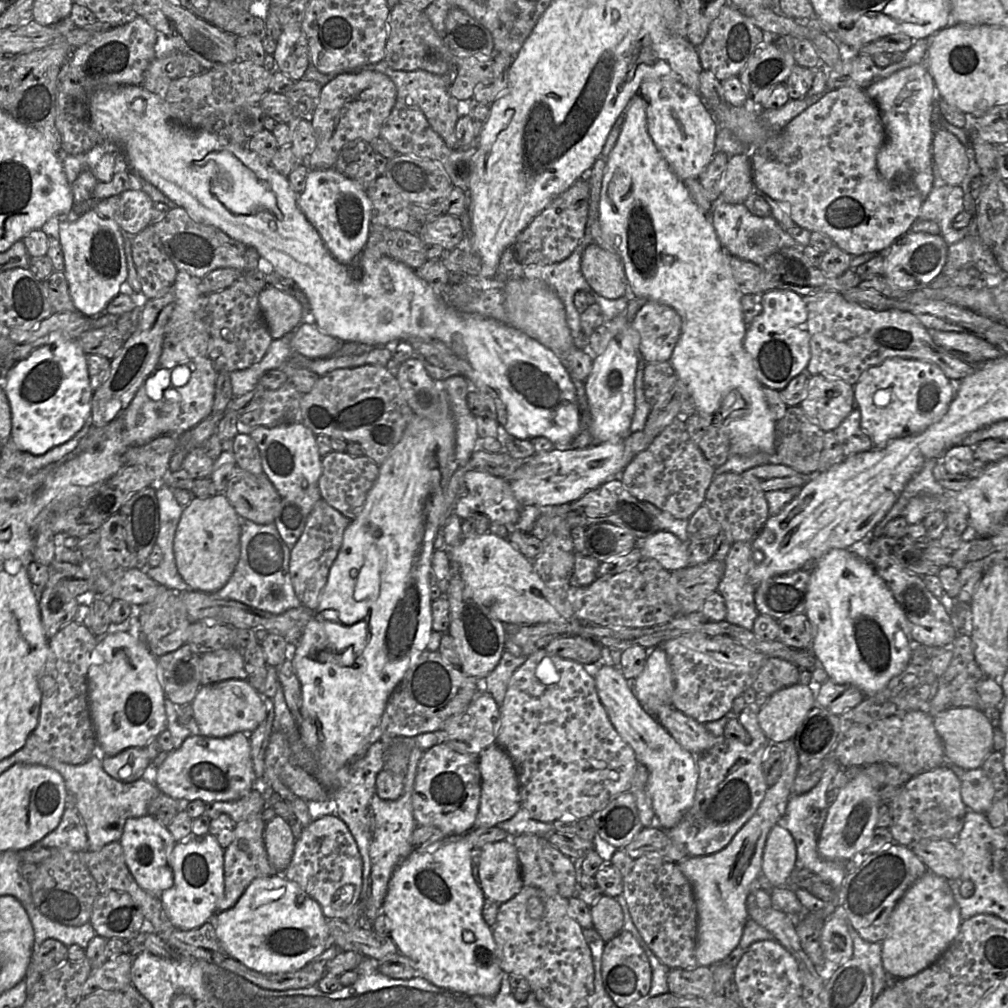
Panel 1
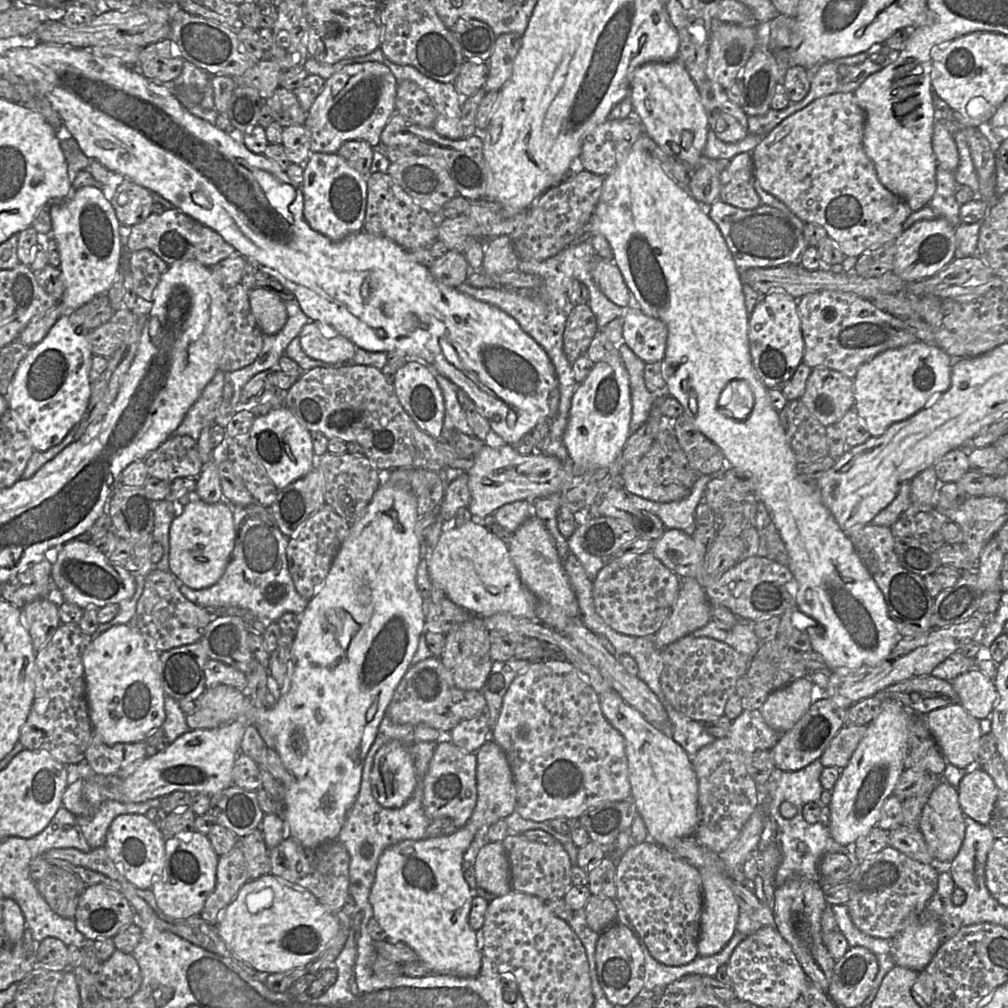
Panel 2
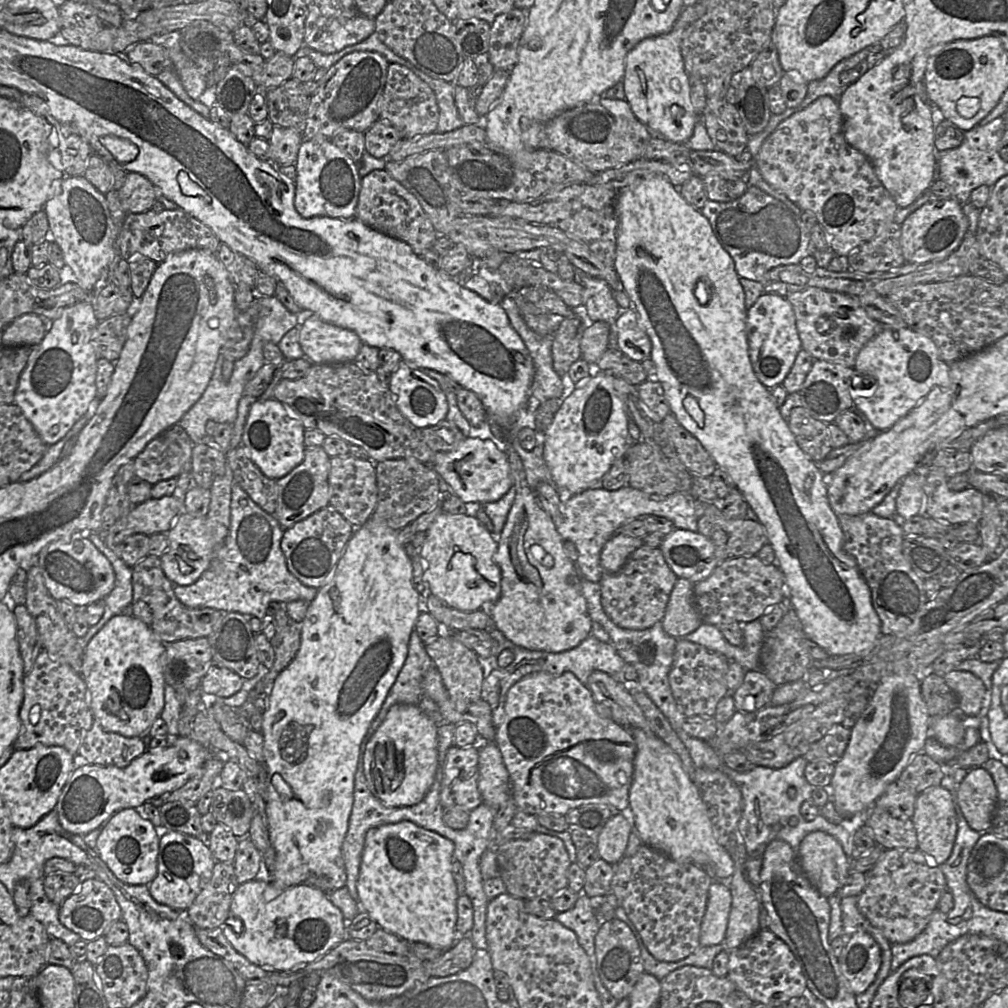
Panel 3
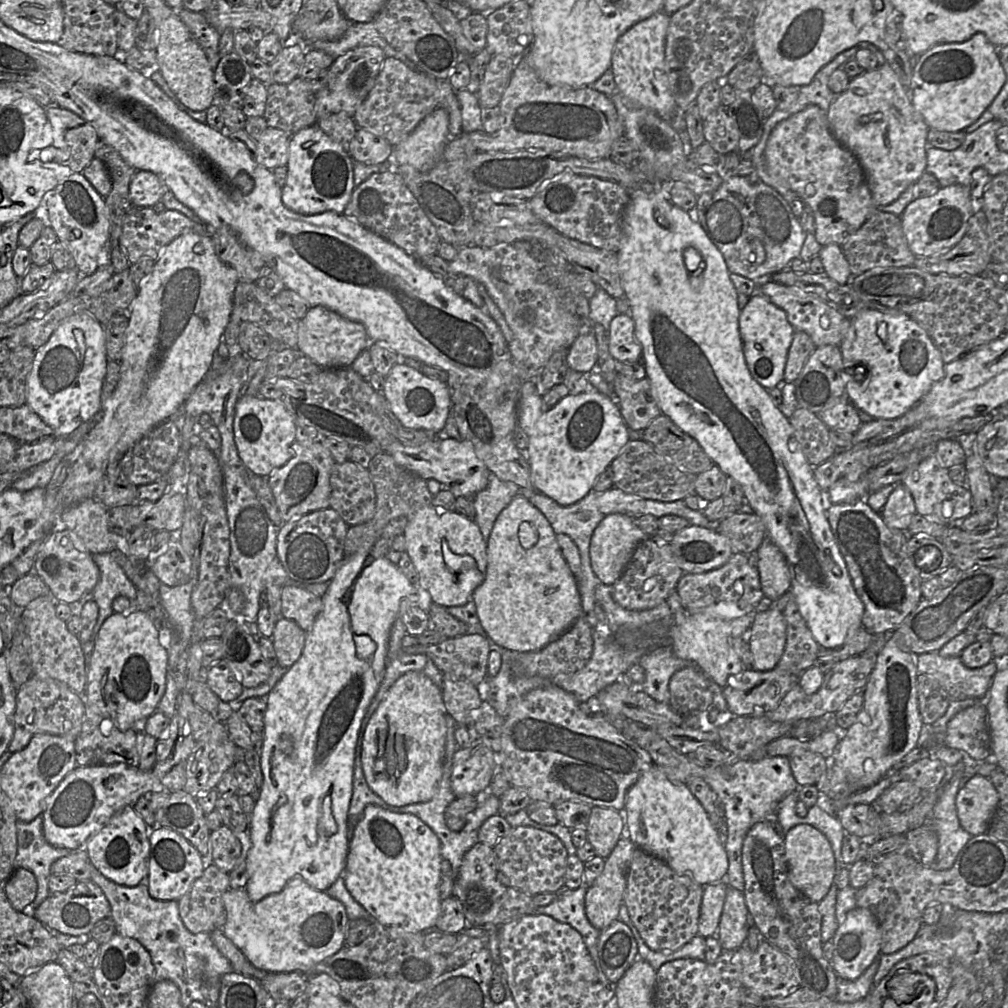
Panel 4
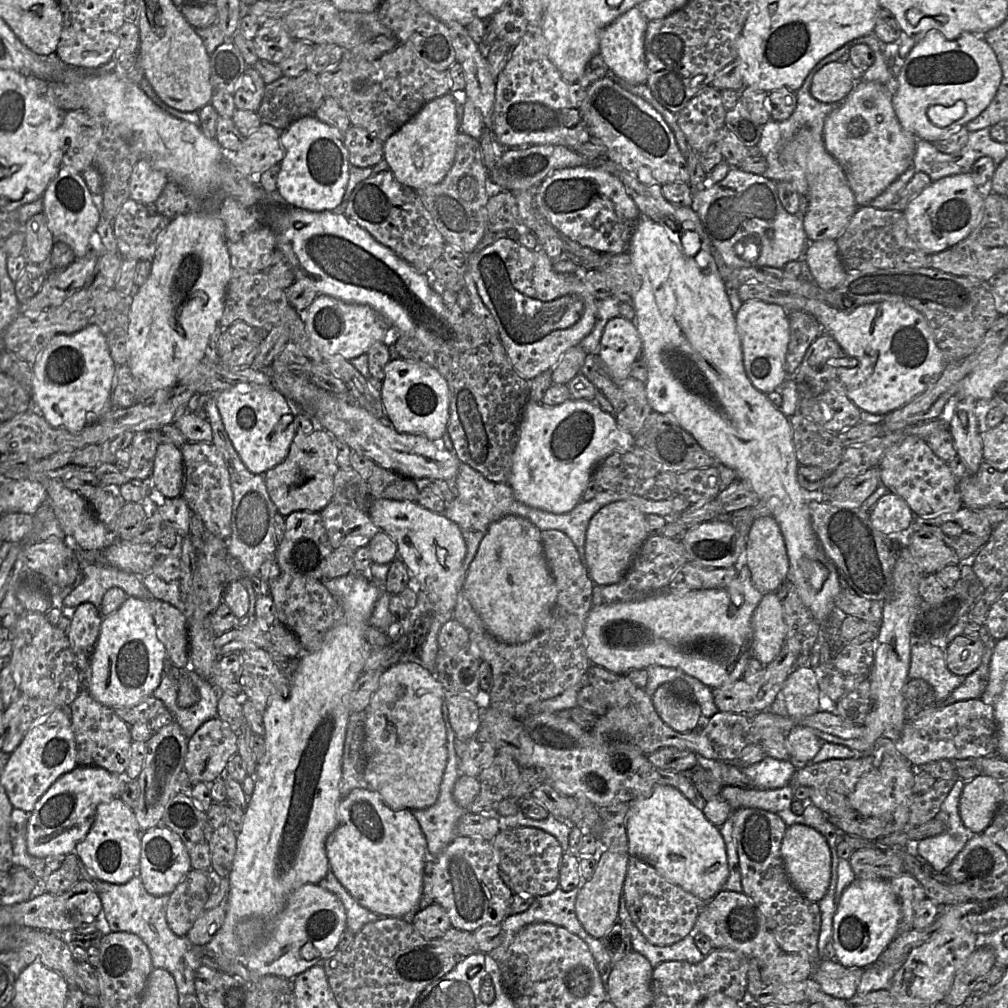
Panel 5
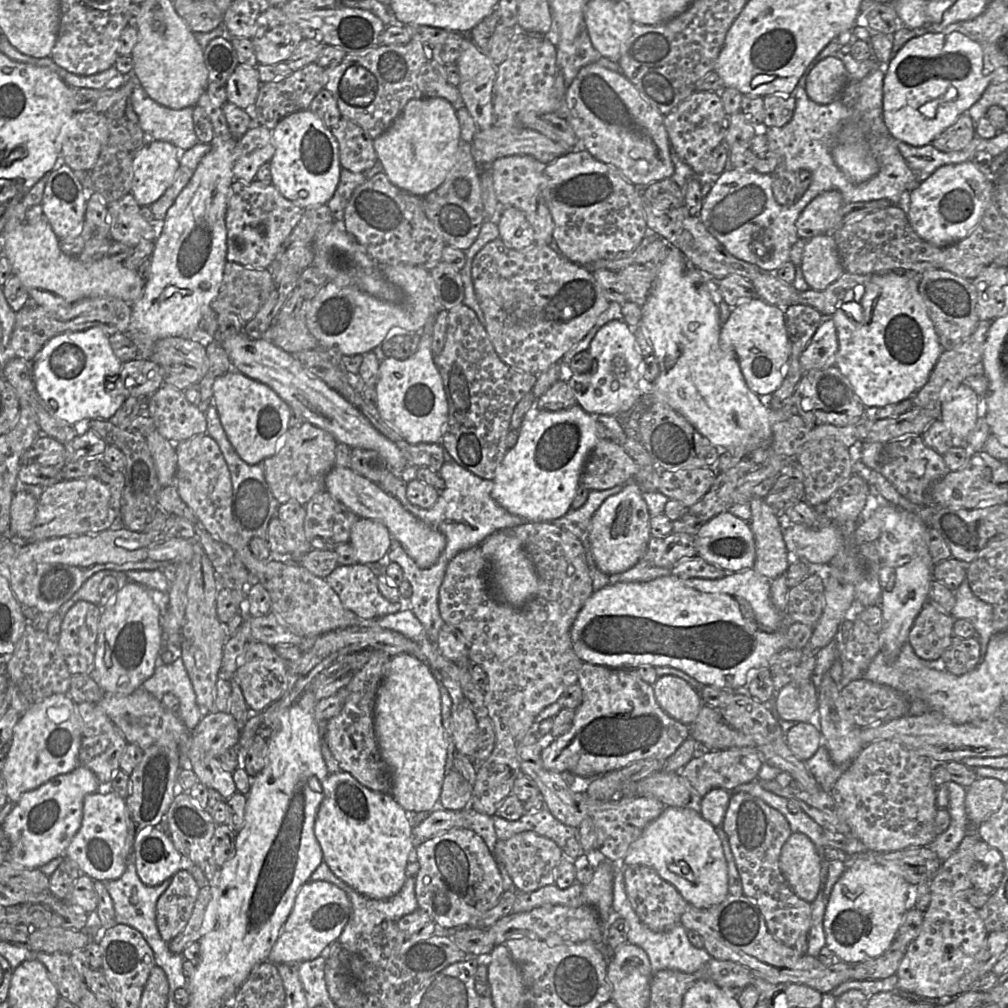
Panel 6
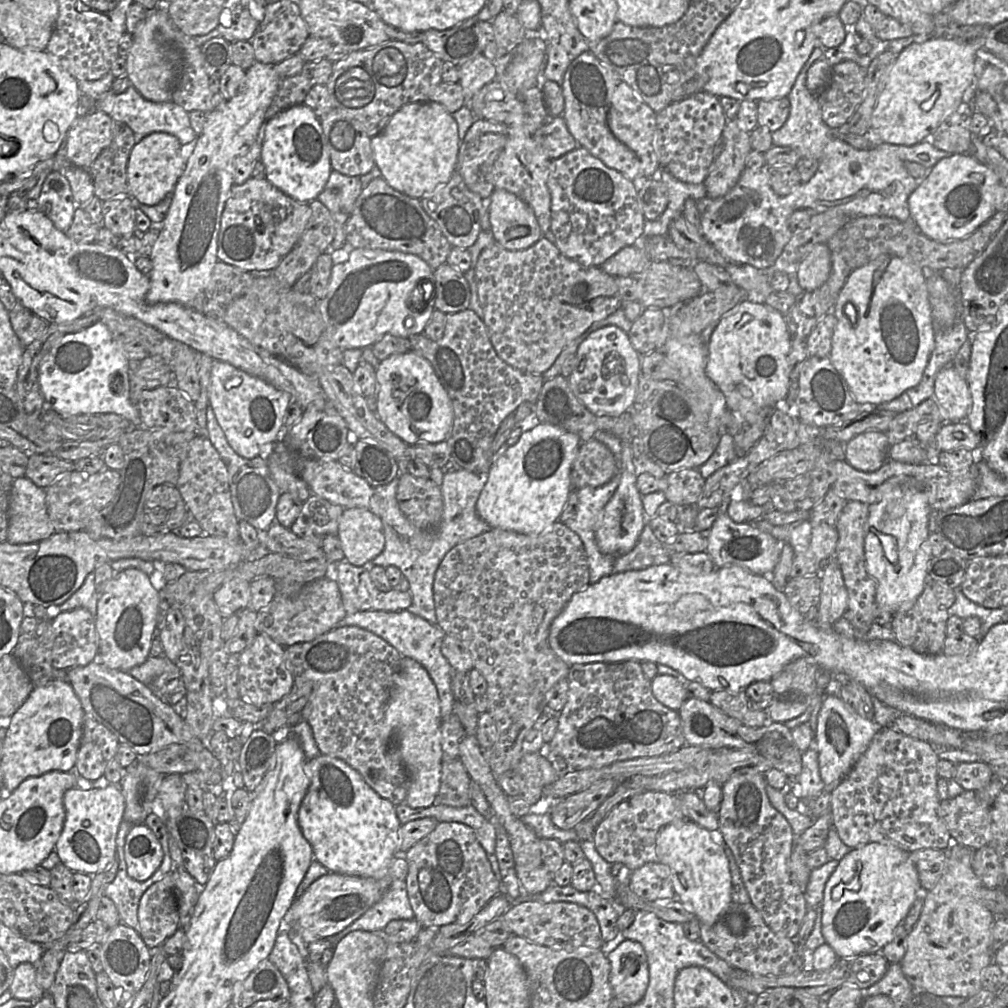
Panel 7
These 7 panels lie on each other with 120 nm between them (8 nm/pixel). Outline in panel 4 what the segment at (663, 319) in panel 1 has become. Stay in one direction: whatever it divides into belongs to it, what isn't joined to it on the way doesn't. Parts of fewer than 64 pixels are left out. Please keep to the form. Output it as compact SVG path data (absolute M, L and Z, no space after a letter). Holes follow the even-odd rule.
M617 314L609 326L609 352L617 363L641 362L642 347L629 314Z

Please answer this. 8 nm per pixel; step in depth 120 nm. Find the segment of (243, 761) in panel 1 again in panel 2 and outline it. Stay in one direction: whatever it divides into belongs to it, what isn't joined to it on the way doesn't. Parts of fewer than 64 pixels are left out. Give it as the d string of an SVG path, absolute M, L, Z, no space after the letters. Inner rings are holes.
M232 722L215 729L190 730L167 748L147 757L125 779L116 776L95 776L69 784L62 796L62 807L76 817L88 816L105 800L141 803L162 798L175 791L213 796L233 785L232 770L240 755L241 741L247 726Z

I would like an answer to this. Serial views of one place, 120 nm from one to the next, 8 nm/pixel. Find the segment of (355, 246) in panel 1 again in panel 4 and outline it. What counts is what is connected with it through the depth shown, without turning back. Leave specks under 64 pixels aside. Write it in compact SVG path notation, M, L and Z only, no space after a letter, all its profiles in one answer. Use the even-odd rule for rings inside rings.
M316 124L291 136L287 179L282 187L282 202L290 210L302 215L335 212L343 214L355 189L353 159L337 142Z

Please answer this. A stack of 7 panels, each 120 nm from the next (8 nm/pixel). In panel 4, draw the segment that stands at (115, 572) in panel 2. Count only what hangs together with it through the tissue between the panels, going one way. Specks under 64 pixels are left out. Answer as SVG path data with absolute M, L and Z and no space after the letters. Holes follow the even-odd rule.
M56 527L47 536L36 554L33 573L46 584L56 602L64 602L69 605L90 593L100 577L92 554L83 549L83 544L74 532L64 527Z

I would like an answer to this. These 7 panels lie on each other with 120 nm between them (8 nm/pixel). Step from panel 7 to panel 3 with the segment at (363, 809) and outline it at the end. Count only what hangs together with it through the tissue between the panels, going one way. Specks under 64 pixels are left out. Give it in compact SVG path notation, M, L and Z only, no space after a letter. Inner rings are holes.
M401 821L370 829L365 837L357 891L370 917L385 931L408 942L422 942L433 948L448 950L465 935L458 934L457 886L453 877L454 843L440 834L413 822Z

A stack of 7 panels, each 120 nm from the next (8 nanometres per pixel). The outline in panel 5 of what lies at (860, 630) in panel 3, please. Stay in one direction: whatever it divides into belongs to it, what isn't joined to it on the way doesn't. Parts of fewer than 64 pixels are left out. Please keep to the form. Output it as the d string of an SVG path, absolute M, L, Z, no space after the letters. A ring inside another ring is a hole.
M641 215L627 252L638 278L638 289L632 298L635 309L632 322L641 338L641 357L648 368L645 383L648 403L653 411L672 416L718 463L734 469L741 479L748 481L760 501L767 501L785 541L790 565L787 581L794 584L804 604L822 624L836 609L835 602L841 589L837 569L827 558L811 525L808 504L811 501L822 502L822 491L808 491L798 483L800 464L795 454L789 417L776 408L766 394L758 391L747 377L725 281L711 252L704 250L697 255L698 259L706 258L704 269L698 267L694 257L686 254L680 240L684 231L694 232L680 228L669 233L662 225Z

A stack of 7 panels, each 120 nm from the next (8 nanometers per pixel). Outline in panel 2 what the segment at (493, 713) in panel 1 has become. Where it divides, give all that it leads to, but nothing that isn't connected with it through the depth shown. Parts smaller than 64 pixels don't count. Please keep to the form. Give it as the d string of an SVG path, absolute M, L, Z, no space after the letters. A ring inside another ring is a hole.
M486 710L486 713L463 720L454 727L450 732L451 741L461 750L476 753L490 738L491 731Z

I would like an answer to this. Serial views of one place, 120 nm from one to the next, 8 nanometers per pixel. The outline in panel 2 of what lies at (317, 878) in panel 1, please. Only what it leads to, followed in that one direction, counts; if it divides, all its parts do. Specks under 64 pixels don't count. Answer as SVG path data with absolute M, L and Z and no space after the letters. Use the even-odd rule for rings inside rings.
M290 836L277 847L268 849L268 854L272 875L308 890L330 912L336 914L342 910L349 898L350 856L339 839L308 848Z

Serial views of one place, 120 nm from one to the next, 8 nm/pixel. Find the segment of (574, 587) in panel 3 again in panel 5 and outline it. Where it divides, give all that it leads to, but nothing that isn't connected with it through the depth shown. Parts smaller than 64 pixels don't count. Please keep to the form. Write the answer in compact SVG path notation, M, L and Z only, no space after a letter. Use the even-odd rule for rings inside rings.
M515 515L493 522L466 573L463 592L489 633L500 641L522 644L546 629L557 587L544 556L541 530Z

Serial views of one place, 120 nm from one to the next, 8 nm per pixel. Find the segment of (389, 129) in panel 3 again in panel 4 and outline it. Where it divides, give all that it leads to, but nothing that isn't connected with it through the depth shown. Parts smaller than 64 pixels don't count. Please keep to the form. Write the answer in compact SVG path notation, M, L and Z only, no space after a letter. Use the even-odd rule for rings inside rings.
M363 128L357 129L348 147L353 161L366 165L380 165L391 157L392 152L393 146L384 138Z

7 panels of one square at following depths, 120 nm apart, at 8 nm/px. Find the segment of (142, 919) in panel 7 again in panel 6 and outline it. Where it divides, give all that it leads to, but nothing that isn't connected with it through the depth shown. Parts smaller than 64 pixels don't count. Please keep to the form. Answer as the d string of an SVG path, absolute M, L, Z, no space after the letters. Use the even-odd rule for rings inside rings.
M185 869L179 870L156 904L156 924L165 942L175 938L191 917L198 891L194 877Z

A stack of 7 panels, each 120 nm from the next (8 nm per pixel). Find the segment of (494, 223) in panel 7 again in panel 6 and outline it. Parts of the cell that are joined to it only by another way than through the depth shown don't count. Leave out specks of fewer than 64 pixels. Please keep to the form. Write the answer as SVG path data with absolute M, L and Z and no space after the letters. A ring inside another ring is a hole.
M504 207L497 225L499 239L508 248L526 250L536 243L534 230L525 214L515 207Z

